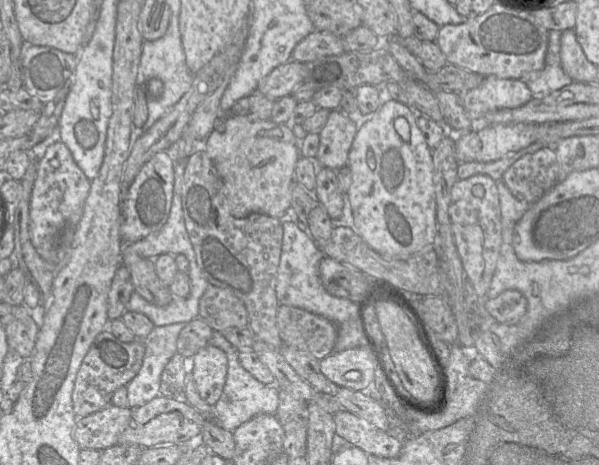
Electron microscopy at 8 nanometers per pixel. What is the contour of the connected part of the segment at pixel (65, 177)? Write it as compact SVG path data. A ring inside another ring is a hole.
M56 137L53 138L53 143L47 147L44 156L37 161L37 173L29 202L31 242L37 253L48 263L56 263L57 253L65 252L62 251L62 244L64 244L64 249L70 246L71 235L81 218L90 183L91 181L73 159L69 148Z

